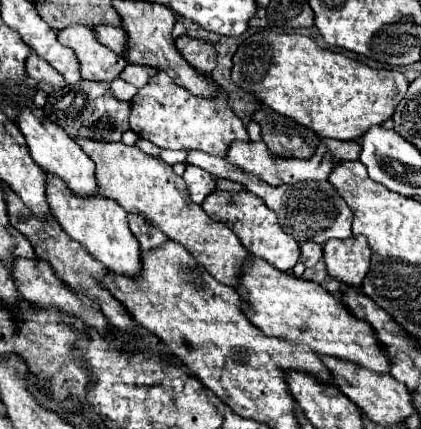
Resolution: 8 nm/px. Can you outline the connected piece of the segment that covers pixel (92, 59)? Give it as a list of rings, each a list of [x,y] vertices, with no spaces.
[[[75,24],[63,28],[57,34],[57,40],[77,54],[77,60],[81,62],[81,76],[85,80],[113,82],[127,66],[127,60],[101,44],[89,26]]]

